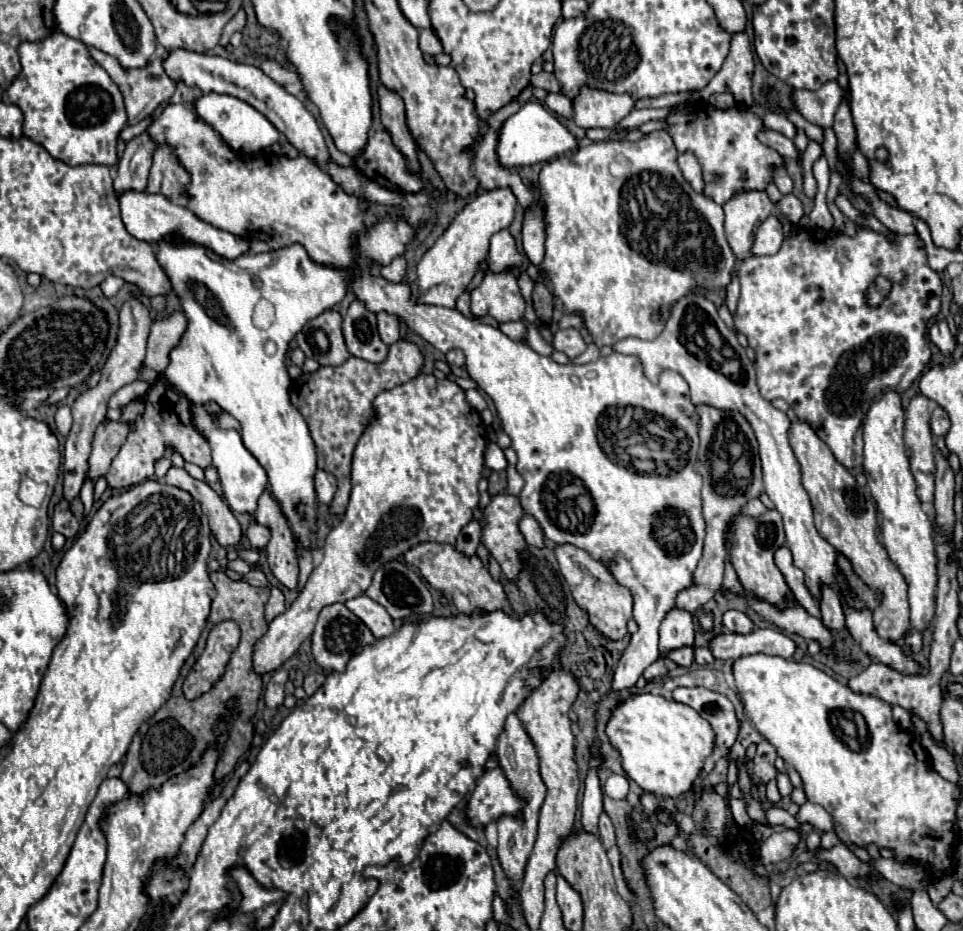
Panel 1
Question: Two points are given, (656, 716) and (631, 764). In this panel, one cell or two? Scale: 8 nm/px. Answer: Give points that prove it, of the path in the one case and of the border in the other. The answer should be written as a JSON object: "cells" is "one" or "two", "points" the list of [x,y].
{"cells":"one","points":[[636,740]]}

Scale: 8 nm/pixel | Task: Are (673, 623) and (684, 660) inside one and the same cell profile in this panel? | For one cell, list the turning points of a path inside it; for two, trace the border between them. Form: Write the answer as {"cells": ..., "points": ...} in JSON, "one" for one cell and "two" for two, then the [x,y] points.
{"cells":"two","points":[[668,658],[669,651],[678,650],[678,648],[686,646],[693,647]]}

